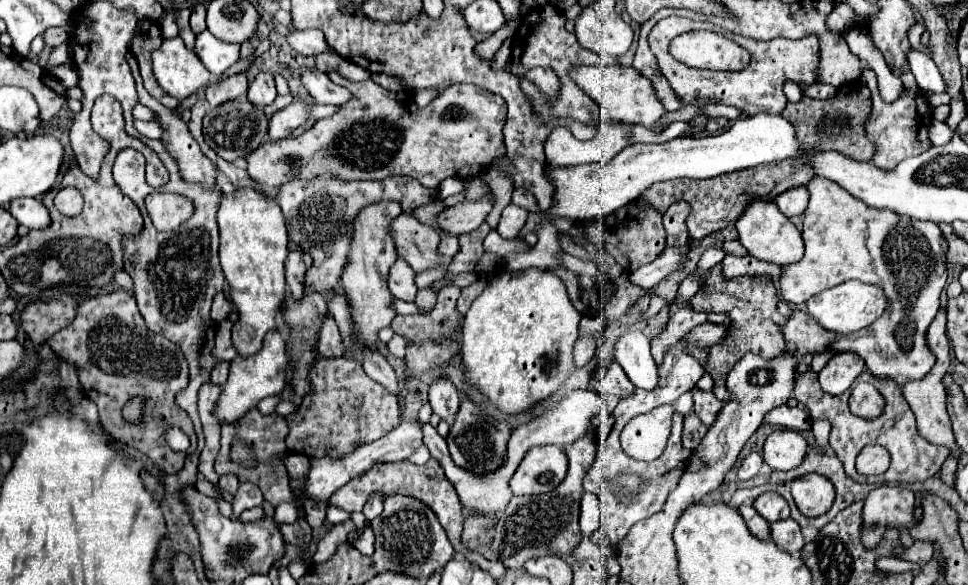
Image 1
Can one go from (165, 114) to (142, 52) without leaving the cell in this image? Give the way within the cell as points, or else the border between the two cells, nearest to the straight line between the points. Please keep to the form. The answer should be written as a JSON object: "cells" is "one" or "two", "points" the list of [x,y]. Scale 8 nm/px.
{"cells":"two","points":[[130,51],[137,59],[147,92],[155,100],[161,102],[163,106],[175,110]]}

